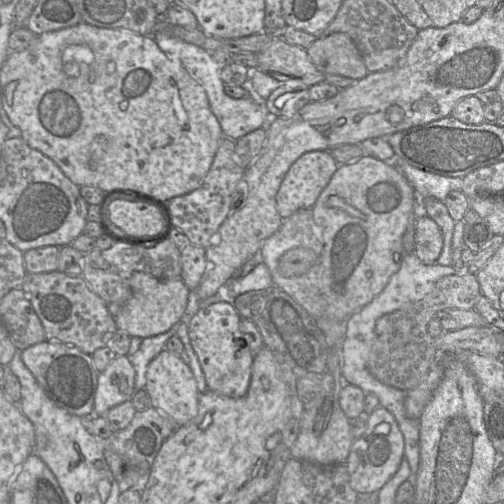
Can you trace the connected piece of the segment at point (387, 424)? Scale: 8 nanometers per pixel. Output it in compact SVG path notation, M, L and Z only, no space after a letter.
M384 407L375 408L367 415L367 428L355 439L345 463L350 485L361 496L374 496L398 471L404 458L404 437L394 416Z

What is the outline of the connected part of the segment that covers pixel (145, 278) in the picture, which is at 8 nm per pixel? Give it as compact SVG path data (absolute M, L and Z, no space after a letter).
M133 272L130 287L131 297L114 317L118 330L130 337L147 338L167 332L183 318L190 290L181 278L158 279L144 272Z

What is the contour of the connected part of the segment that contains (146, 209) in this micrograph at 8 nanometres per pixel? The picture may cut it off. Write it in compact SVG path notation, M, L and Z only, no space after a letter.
M115 200L106 209L108 221L124 234L145 237L158 233L163 227L159 210L148 203Z

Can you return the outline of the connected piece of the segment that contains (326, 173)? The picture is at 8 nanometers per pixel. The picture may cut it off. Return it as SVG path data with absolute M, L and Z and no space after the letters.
M329 151L300 156L286 173L276 194L276 209L284 220L299 210L311 209L339 164Z

